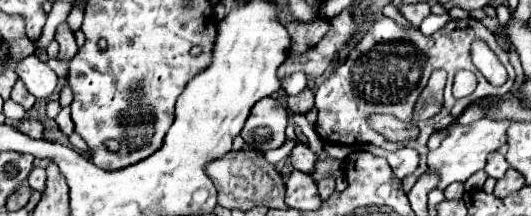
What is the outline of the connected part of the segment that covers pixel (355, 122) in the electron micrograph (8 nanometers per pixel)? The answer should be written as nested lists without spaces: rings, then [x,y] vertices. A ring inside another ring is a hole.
[[[377,16],[373,20],[373,26],[369,28],[369,32],[349,52],[347,60],[333,74],[329,74],[319,84],[319,88],[315,90],[315,106],[319,108],[319,118],[317,118],[317,124],[315,124],[317,134],[321,136],[323,142],[331,142],[331,144],[345,144],[345,146],[373,144],[373,146],[379,146],[379,148],[385,148],[385,150],[397,150],[403,144],[389,142],[385,136],[377,134],[367,124],[367,118],[371,114],[391,114],[401,122],[411,122],[413,102],[417,100],[417,96],[425,88],[425,82],[429,80],[431,72],[437,70],[437,68],[443,68],[447,72],[445,106],[435,118],[431,118],[427,122],[419,122],[417,124],[419,136],[413,142],[407,142],[421,156],[421,162],[419,162],[417,170],[411,176],[403,178],[403,190],[409,192],[413,188],[413,184],[417,182],[417,178],[421,174],[425,174],[425,170],[427,170],[427,164],[425,164],[427,148],[425,146],[427,146],[427,140],[429,140],[431,132],[443,130],[449,124],[453,124],[473,100],[483,98],[483,96],[493,96],[493,94],[507,94],[511,90],[513,82],[515,82],[515,72],[513,72],[513,66],[509,64],[507,52],[499,46],[497,38],[479,20],[473,20],[473,18],[449,20],[441,30],[437,30],[431,36],[425,36],[425,34],[419,32],[419,28],[403,28],[403,26],[395,24],[395,20],[391,20],[391,18]],[[475,38],[485,40],[491,46],[491,50],[497,54],[501,64],[507,68],[509,76],[507,76],[507,82],[503,86],[491,86],[483,78],[483,74],[473,66],[471,56],[469,56],[469,46]],[[463,68],[471,70],[477,76],[477,88],[467,98],[455,100],[451,96],[451,84],[453,84],[455,72],[463,70]]]

